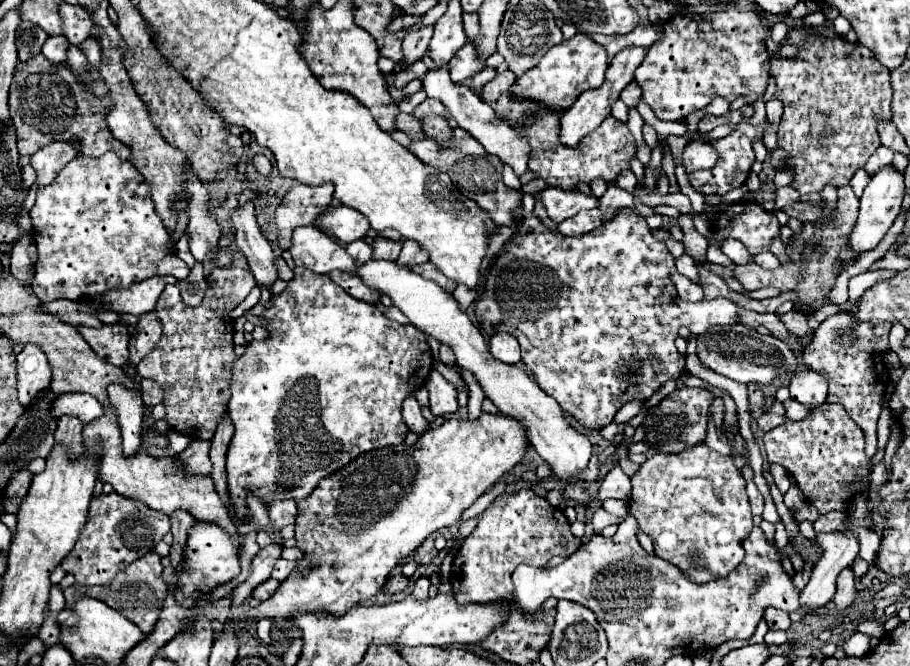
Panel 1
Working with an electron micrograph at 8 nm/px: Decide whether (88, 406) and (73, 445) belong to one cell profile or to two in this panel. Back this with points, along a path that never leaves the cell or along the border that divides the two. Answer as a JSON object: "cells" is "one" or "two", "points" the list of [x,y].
{"cells":"two","points":[[58,419],[62,418],[63,416],[71,415],[75,416],[75,418],[79,418],[79,420],[83,422],[84,425]]}

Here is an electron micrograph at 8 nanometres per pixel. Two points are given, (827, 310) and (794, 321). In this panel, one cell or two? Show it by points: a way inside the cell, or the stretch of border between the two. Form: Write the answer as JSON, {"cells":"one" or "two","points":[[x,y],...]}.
{"cells":"two","points":[[808,316],[808,326],[810,328],[809,335]]}

